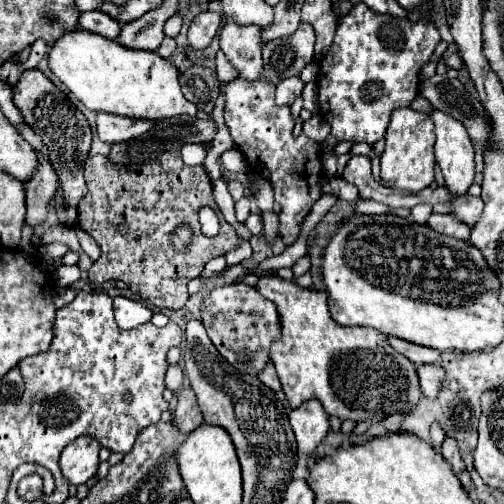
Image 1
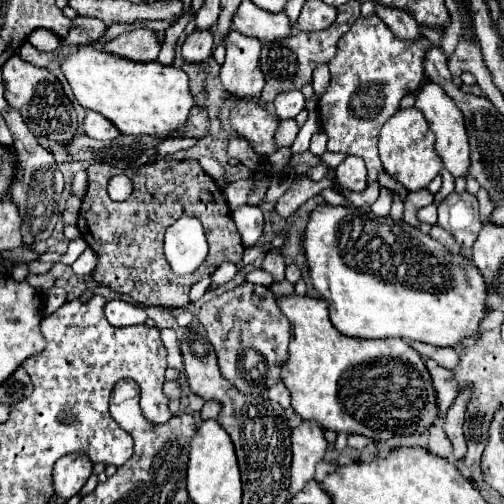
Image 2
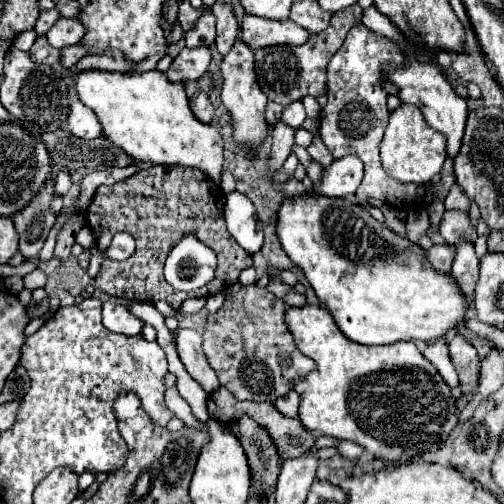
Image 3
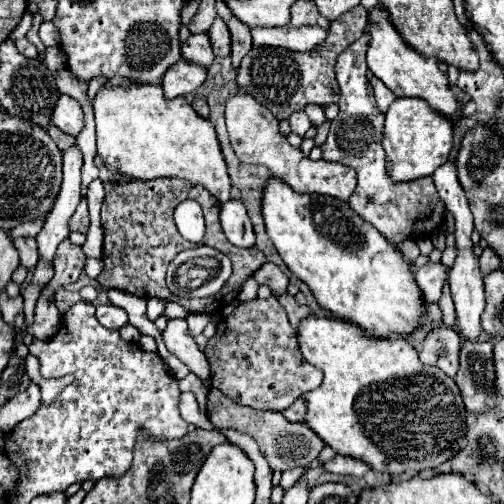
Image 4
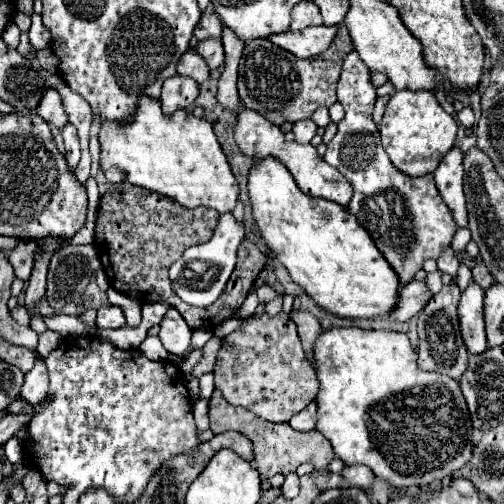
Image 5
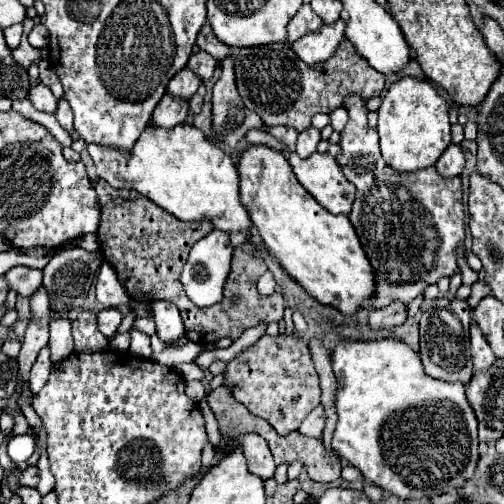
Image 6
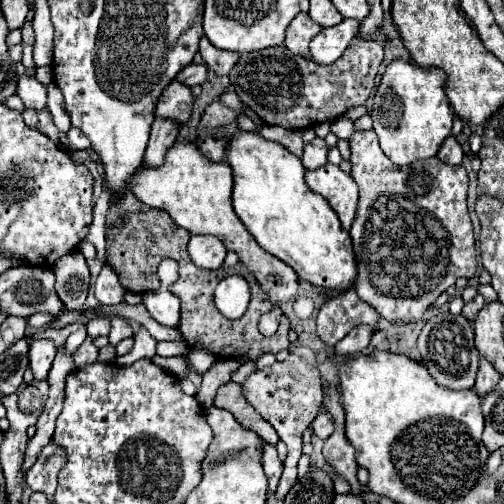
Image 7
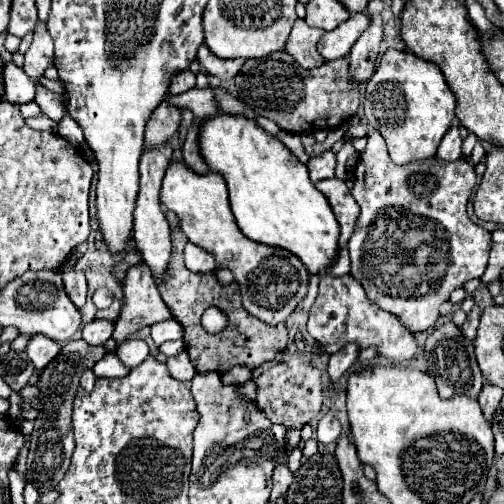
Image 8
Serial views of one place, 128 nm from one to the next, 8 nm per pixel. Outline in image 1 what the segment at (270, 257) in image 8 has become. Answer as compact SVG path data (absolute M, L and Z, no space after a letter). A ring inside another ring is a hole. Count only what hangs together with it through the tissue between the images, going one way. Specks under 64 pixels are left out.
M72 30L54 42L48 62L60 82L64 82L66 88L94 112L154 122L180 114L196 116L198 112L196 104L188 102L182 94L176 66L170 60L160 58L156 52L130 50L116 40L84 30Z

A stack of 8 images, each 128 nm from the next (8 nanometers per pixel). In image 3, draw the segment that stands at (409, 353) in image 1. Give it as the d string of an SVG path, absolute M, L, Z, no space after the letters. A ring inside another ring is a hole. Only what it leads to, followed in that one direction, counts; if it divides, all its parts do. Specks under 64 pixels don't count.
M454 334L448 336L448 346L450 346L450 356L454 362L454 368L458 370L460 376L460 392L468 394L468 392L476 392L476 384L478 384L478 374L480 374L480 358L476 348L462 336L462 334Z

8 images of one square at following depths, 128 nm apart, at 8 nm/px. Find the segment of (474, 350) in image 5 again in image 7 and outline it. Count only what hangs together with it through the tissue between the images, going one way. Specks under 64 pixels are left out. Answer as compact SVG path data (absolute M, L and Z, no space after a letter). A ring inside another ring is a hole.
M480 358L480 368L478 368L478 378L476 378L476 394L480 398L484 398L488 392L492 392L492 388L496 388L500 376L496 374L496 370L492 368L492 364L488 364L488 360Z

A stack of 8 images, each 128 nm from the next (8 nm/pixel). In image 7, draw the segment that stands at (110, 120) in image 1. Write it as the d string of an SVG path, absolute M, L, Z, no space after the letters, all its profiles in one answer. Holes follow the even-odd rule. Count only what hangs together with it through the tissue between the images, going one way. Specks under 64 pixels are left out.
M28 74L18 76L16 94L20 96L26 108L42 110L46 106L46 86L42 86L34 76L28 76Z

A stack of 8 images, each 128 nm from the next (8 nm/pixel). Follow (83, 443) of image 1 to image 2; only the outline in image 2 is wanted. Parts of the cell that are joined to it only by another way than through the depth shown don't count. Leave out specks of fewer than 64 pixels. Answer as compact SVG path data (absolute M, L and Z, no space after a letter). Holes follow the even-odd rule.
M68 454L60 458L52 472L54 498L62 498L66 502L72 496L76 496L90 478L90 474L92 474L92 462L88 462L84 454Z

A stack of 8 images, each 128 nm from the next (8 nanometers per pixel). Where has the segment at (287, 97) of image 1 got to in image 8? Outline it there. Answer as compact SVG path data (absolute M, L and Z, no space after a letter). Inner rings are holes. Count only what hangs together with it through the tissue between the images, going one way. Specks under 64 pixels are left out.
M326 152L322 156L316 156L316 158L310 158L308 162L308 172L310 172L310 180L316 184L320 180L326 180L330 176L334 176L334 170L336 170L336 156L334 152Z

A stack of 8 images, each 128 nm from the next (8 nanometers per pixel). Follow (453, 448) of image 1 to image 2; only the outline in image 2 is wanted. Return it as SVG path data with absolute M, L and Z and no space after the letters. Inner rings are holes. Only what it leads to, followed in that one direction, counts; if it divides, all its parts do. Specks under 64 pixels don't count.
M462 388L444 416L444 432L454 444L454 458L456 460L460 460L466 454L466 440L462 434L462 424L466 418L466 408L472 398L472 392L474 392L474 388Z

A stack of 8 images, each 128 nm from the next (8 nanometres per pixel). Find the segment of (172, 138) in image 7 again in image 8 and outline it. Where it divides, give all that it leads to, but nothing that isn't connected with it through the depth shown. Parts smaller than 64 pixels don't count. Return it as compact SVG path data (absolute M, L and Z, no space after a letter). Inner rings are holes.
M168 144L146 150L142 154L142 158L140 158L140 192L138 192L138 202L136 202L136 210L134 210L134 240L136 240L136 246L140 248L146 264L150 266L156 282L164 280L166 268L170 262L170 254L172 254L170 224L168 224L168 220L162 212L162 204L160 204L160 188L162 188L164 172L170 164L170 156L172 156L172 148Z

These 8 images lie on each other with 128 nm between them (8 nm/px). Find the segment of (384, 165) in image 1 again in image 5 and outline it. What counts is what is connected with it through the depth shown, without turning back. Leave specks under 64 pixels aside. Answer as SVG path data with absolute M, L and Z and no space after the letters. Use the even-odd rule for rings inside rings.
M400 90L390 96L378 130L382 136L382 146L392 164L408 176L424 176L434 172L444 154L454 146L458 124L444 112L432 90Z

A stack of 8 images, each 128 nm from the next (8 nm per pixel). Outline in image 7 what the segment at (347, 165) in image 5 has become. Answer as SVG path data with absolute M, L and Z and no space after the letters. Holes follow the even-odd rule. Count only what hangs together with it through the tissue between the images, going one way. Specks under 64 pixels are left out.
M374 130L354 132L350 148L352 178L360 188L358 212L350 230L358 266L358 276L354 284L356 292L364 302L372 304L382 318L390 322L418 324L430 304L450 286L454 286L460 276L474 278L478 274L474 226L466 206L468 172L464 170L464 166L450 166L438 158L420 160L410 166L396 166L382 152Z

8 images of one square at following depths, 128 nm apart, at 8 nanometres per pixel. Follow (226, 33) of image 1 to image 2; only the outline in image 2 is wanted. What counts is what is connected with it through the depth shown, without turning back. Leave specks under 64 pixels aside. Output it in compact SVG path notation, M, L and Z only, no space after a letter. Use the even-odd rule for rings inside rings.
M232 30L226 38L226 60L220 70L224 88L240 100L256 100L264 88L264 76L260 70L260 48L262 44Z

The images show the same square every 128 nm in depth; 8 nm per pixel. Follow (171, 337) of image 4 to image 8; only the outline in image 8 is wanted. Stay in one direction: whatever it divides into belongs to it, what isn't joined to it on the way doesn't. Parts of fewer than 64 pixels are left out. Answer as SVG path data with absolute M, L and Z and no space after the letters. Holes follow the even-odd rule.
M140 260L138 264L134 264L132 268L128 268L126 272L126 278L122 282L122 290L124 290L124 296L122 296L122 310L120 310L120 316L116 320L116 328L114 328L114 334L112 338L116 340L116 344L120 346L122 342L126 342L134 332L138 332L140 328L146 328L146 326L152 326L152 324L158 324L158 322L164 322L168 318L172 318L168 306L164 304L164 300L160 298L160 292L156 288L156 282L152 278L152 272L150 268L146 266L144 260Z

